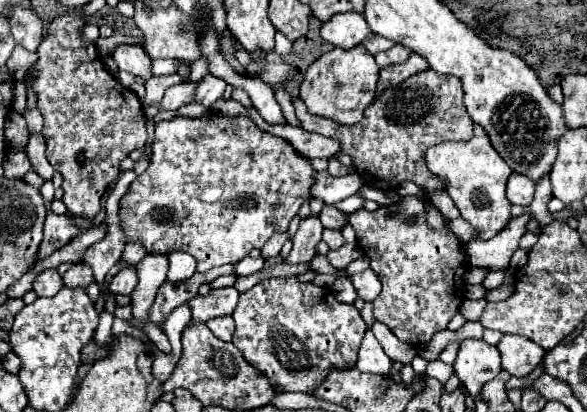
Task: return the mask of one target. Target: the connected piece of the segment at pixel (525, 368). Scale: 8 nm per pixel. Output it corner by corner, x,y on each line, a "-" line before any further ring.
503,335
497,345
503,361
503,369
513,377
527,377
545,357
545,349
525,337

